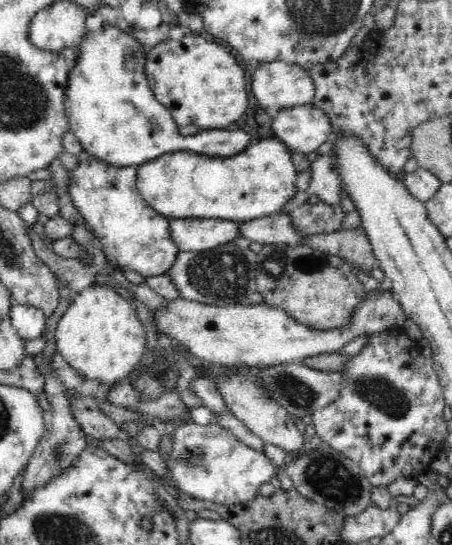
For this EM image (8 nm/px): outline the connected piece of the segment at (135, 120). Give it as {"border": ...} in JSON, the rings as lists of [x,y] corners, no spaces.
{"border":[[[105,26],[102,31],[86,33],[78,48],[76,65],[70,70],[67,82],[64,106],[69,129],[92,157],[116,166],[138,166],[162,156],[164,152],[176,150],[196,150],[213,157],[230,157],[246,150],[252,143],[252,138],[244,130],[208,130],[200,132],[200,148],[184,148],[186,135],[180,133],[172,113],[158,102],[146,79],[147,49],[121,28]]]}

